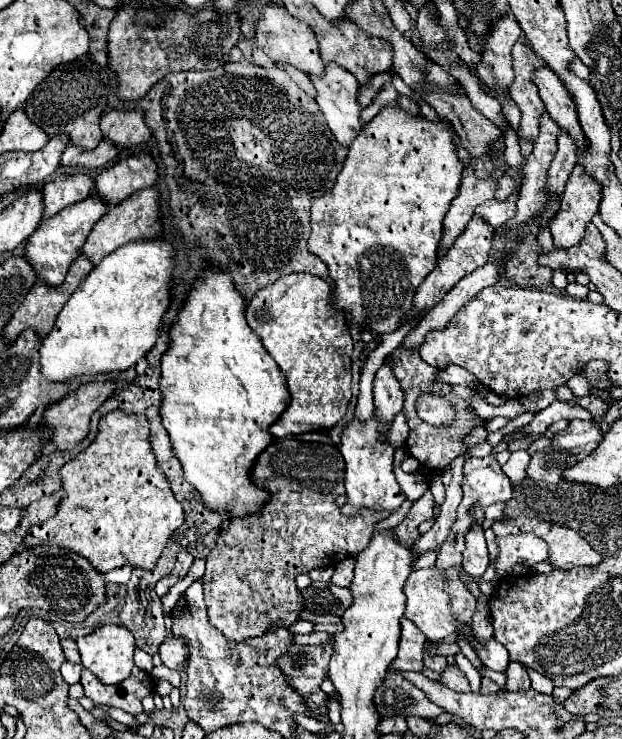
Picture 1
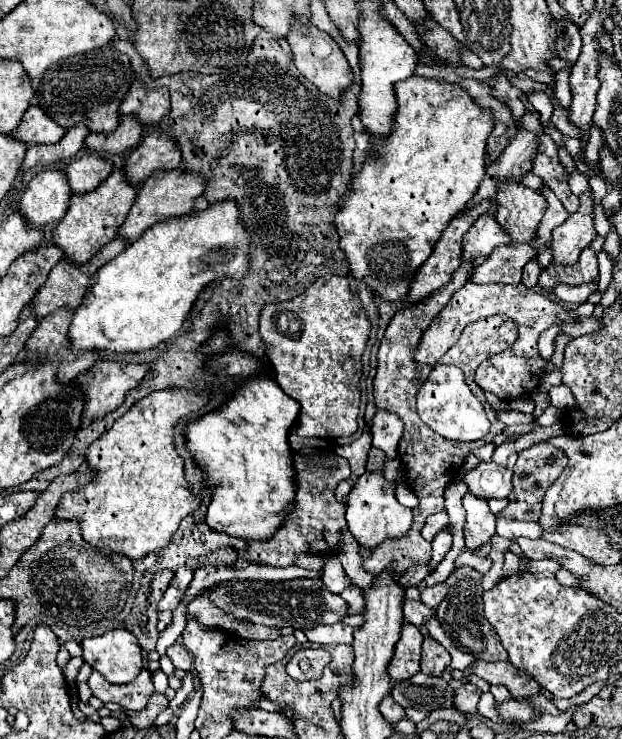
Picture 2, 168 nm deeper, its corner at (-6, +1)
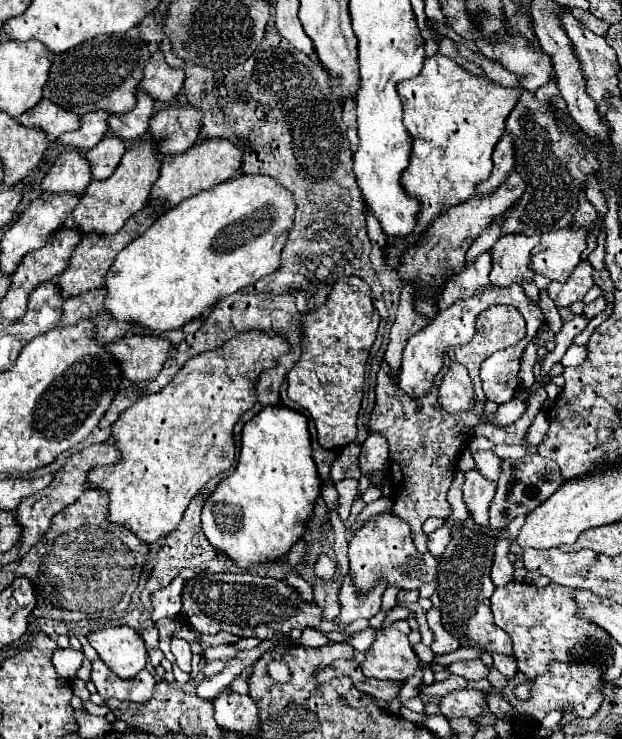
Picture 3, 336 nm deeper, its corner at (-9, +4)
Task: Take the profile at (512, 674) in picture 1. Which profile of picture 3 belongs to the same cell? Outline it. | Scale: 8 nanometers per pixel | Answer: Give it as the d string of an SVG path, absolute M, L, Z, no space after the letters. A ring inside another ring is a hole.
M462 660L462 662L454 662L448 666L448 670L452 674L458 674L466 680L482 680L482 678L488 678L490 670L488 666L484 666L480 660Z

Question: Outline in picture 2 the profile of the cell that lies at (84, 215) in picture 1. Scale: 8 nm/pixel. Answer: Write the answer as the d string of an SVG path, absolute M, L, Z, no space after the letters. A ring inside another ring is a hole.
M115 169L97 189L85 193L85 195L73 195L71 205L65 213L65 217L59 221L57 229L53 231L53 243L63 249L65 257L75 259L75 263L83 263L91 259L111 239L117 237L119 225L125 221L133 201L137 195L137 187L133 187L125 179L123 169Z

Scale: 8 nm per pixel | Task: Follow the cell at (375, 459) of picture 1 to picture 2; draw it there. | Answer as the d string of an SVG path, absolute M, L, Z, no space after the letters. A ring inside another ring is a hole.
M363 473L349 495L347 507L347 527L357 539L361 549L375 549L385 539L399 539L411 529L413 515L411 509L403 507L395 499L395 483L383 479L383 473Z

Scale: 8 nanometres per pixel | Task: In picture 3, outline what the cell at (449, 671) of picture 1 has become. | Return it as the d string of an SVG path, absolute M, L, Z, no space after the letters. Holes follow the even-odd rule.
M464 688L464 690L456 690L448 696L444 696L440 700L440 710L448 720L462 718L462 716L474 718L474 716L482 714L484 704L486 704L486 694L482 690Z

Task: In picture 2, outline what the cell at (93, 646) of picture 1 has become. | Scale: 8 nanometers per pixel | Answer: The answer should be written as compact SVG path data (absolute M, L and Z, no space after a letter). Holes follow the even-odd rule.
M113 629L101 637L81 641L83 659L109 683L131 683L143 671L143 655L137 639L127 629Z

